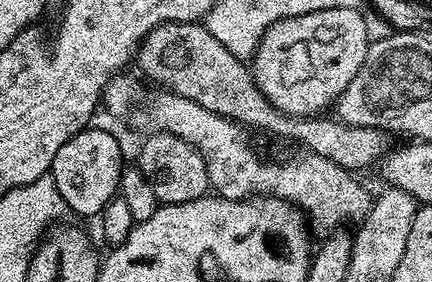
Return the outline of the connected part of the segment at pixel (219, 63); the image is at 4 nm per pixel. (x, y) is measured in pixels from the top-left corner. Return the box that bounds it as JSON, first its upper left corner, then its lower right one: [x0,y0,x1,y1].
[139,21,390,171]

